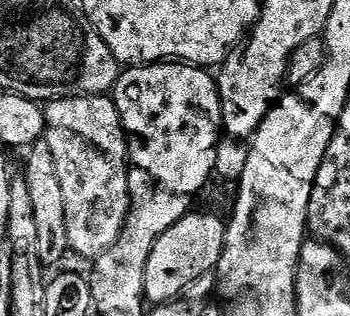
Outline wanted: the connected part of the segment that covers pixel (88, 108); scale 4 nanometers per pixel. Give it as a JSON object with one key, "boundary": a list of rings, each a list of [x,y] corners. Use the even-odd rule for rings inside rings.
{"boundary":[[[83,94],[74,98],[54,98],[44,107],[45,112],[45,133],[43,140],[51,148],[51,154],[55,156],[55,168],[59,172],[59,185],[63,187],[63,201],[67,211],[67,240],[70,251],[81,258],[96,260],[104,250],[110,250],[119,240],[123,232],[125,222],[129,218],[129,140],[125,136],[125,129],[121,123],[121,117],[117,106],[113,103],[112,97],[103,94]]]}

